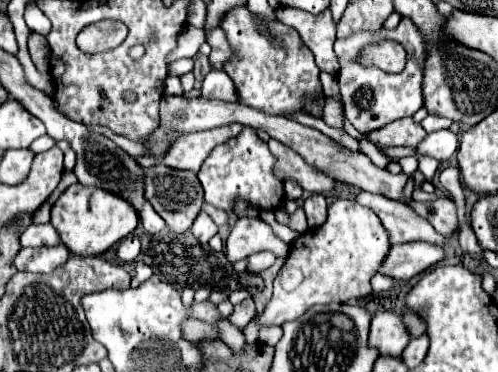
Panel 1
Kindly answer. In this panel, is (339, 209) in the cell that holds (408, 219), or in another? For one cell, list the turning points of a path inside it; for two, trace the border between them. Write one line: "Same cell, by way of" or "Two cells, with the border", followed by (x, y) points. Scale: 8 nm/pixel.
Two cells, with the border (356, 199), (362, 206), (370, 208), (370, 210), (374, 211), (374, 214), (378, 215), (380, 222), (388, 233), (391, 246)

